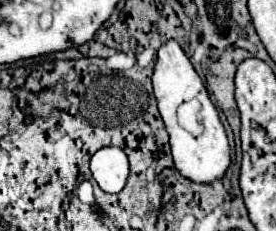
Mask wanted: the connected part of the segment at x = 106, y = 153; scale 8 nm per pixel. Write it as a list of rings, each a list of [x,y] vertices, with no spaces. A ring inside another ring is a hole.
[[[120,147],[98,149],[90,159],[90,171],[106,193],[120,193],[128,179],[128,157]]]

